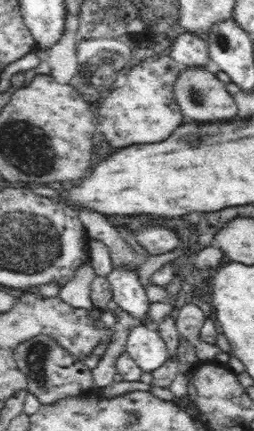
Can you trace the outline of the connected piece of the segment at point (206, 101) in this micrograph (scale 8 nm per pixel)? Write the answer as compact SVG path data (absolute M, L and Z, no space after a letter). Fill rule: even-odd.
M202 66L185 67L174 81L174 96L185 120L224 121L237 117L238 107L233 96L228 93L225 83Z

